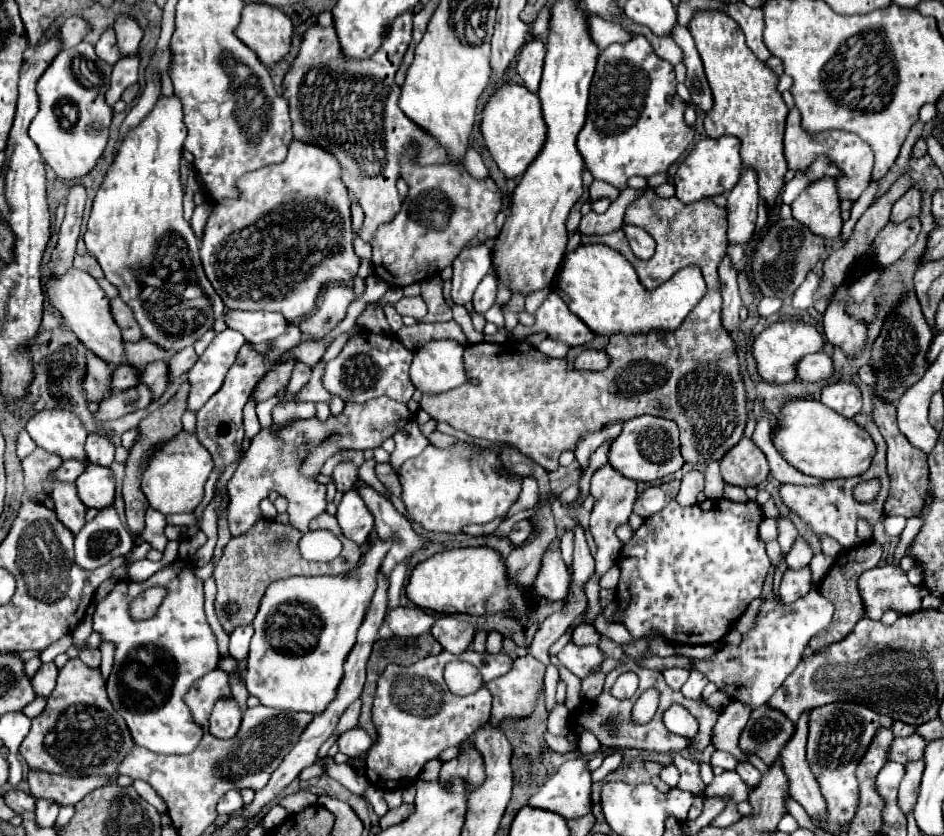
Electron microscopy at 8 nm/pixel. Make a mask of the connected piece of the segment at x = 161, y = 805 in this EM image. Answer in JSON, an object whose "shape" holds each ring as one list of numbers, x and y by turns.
{"shape":[[136,779,136,781,134,781,134,789,138,789,138,795,140,795,142,799,146,799,150,805,154,805,154,807,158,809,158,813,166,813,166,803,164,803,164,799,162,799,146,781]]}

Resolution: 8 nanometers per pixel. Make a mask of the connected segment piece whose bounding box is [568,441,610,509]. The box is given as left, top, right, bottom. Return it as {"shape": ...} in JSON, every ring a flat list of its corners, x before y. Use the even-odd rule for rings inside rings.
{"shape":[[606,441,604,445,600,445,592,455,590,455,590,461,588,461,588,469,584,471,584,475,582,475,582,481,580,481,580,497,576,499,576,501,572,501,572,503,568,503,568,507,570,509,578,509,578,507,582,507,582,503,584,503,584,499,588,497,588,489,590,489,590,479,592,479,592,475,600,469,600,467,604,467,606,463,608,463,608,447,610,447,610,441]]}

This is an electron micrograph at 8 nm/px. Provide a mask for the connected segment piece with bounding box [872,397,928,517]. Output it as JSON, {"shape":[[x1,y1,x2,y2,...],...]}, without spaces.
{"shape":[[872,397,872,419,878,425,886,445,888,445,888,473,892,477,890,495,884,503,884,515,902,515,902,517,914,517,922,507,928,491,928,463,926,453,912,447,910,441,900,433,896,423,896,407,886,405,886,401,878,401,878,397]]}

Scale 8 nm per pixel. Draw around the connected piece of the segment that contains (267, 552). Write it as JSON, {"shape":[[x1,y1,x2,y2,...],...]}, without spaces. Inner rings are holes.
{"shape":[[322,513,310,523,310,527,328,529,342,541,342,553,334,561,312,563,312,561,302,559,298,553,298,539,302,537,302,533,298,529,294,529,292,525,282,525,282,523,270,521,270,519,258,519,256,525,250,529,250,533,244,533,242,537,232,537,226,543,224,555,214,569,214,579,216,579,216,587,218,587,214,609,216,609,216,615,226,633,232,633,240,625,252,625,252,619,256,617,256,611,258,611,260,597,264,595,264,591,268,589,270,583,274,583,278,579,292,577,292,575,342,575,344,571,348,571,356,565,362,551,354,541,350,541,342,535,336,517],[280,535,286,535,288,541,278,547,272,543,272,539,280,537]]}

